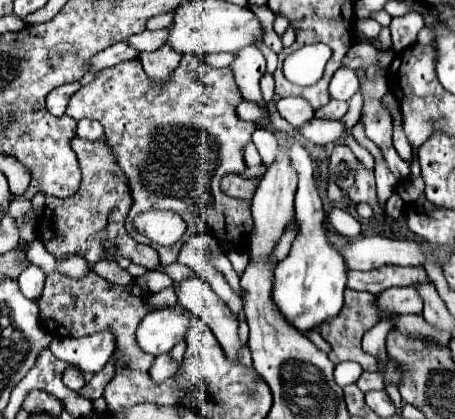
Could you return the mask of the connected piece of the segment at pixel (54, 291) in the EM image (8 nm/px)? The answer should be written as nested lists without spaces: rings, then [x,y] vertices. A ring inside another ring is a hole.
[[[54,271],[48,273],[45,278],[42,294],[34,300],[39,308],[39,316],[42,323],[46,324],[48,333],[61,337],[83,337],[94,335],[106,327],[112,327],[112,331],[116,333],[118,339],[118,347],[114,351],[114,357],[110,357],[110,361],[106,363],[106,367],[102,367],[102,371],[94,373],[94,377],[78,391],[80,397],[96,401],[102,397],[106,383],[110,383],[110,379],[114,377],[115,367],[114,359],[116,359],[116,367],[118,367],[118,357],[126,355],[130,367],[140,369],[140,371],[150,371],[152,365],[152,355],[144,353],[138,343],[136,343],[136,329],[140,325],[140,321],[144,319],[144,315],[150,311],[148,301],[144,299],[144,291],[132,283],[128,287],[120,287],[120,285],[110,285],[106,283],[106,279],[102,279],[94,272],[89,272],[82,279],[72,279],[64,273]],[[50,320],[53,322],[50,326]],[[59,324],[59,326],[56,326]],[[57,328],[64,329],[57,329]]]

